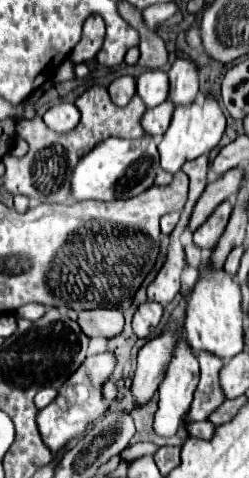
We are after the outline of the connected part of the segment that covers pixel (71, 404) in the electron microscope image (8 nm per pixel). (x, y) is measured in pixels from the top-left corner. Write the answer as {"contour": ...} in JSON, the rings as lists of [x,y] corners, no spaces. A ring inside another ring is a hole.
{"contour":[[[98,353],[88,357],[68,379],[66,383],[60,387],[58,397],[44,409],[38,411],[36,415],[36,423],[42,435],[42,441],[46,443],[46,447],[52,453],[58,453],[62,447],[66,447],[72,439],[80,439],[84,429],[96,421],[98,417],[102,417],[108,409],[104,395],[102,395],[102,385],[112,377],[116,367],[116,357],[114,353]]]}

